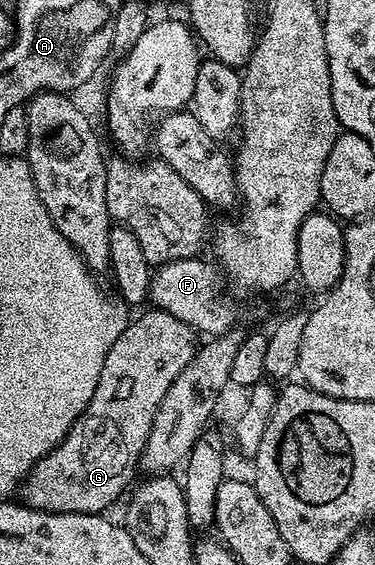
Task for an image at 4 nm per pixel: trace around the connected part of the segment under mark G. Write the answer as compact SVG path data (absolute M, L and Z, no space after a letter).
M143 309L143 314L135 322L134 319L127 321L124 332L116 336L116 344L112 344L112 348L108 348L108 356L104 356L104 368L100 368L96 392L92 392L88 408L72 424L72 428L66 433L66 439L55 450L45 454L21 483L21 501L31 509L53 514L101 514L109 511L109 506L122 493L127 493L126 485L134 474L134 466L136 470L141 463L144 444L152 432L156 408L160 408L164 392L172 388L172 380L176 380L176 376L184 372L200 345L199 339L194 339L194 327L187 322L172 316L167 310L149 309Z

